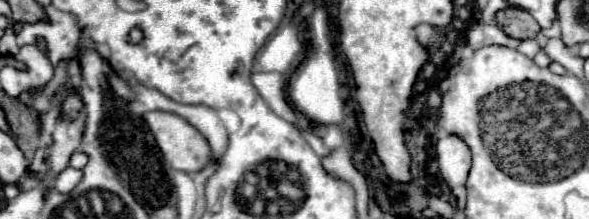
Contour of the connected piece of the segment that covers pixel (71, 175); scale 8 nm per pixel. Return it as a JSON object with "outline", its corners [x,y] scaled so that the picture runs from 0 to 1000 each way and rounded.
{"outline":[[[115,758],[115,767],[109,767],[109,776],[98,795],[92,858],[95,858],[98,877],[112,886],[112,877],[119,877],[136,822],[139,822],[139,785],[129,776],[129,767],[122,767],[122,758]]]}

